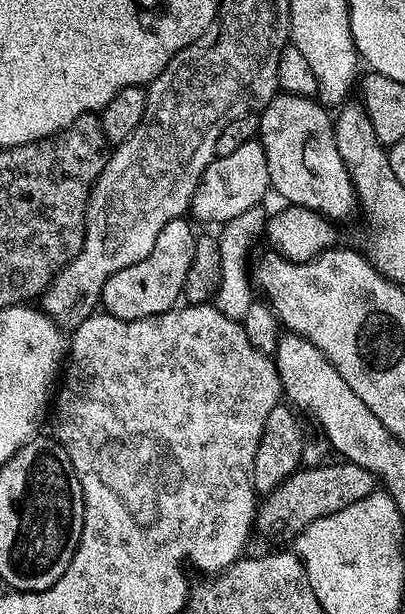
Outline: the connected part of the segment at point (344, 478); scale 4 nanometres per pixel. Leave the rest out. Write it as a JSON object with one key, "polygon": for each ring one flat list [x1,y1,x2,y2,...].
{"polygon":[[343,459,337,462,337,465,316,465,313,469,301,467,291,473,259,502,255,532,272,541,292,543,307,525,314,523,314,519,334,515,334,511,342,511,342,507,350,507,350,503,358,503,358,499,366,499,366,495,377,492,378,479,370,471]]}

